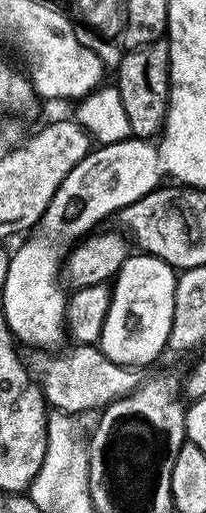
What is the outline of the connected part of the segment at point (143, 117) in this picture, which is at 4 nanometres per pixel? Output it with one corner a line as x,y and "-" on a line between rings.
165,37
152,44
144,44
135,50
126,50
116,69
116,85
124,112
128,112
128,124
135,138
153,139
161,134
166,123
166,109
170,99
170,44

